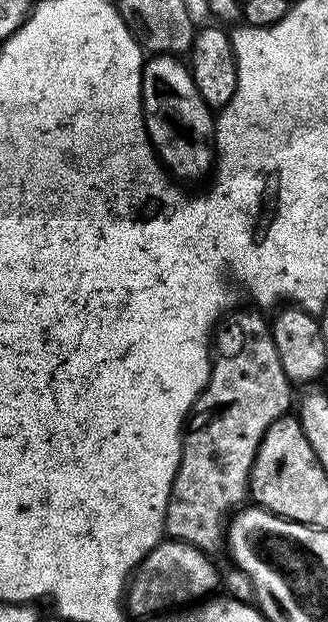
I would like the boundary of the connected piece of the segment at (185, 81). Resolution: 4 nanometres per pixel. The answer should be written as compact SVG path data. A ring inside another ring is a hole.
M154 55L149 59L151 61L140 70L142 118L146 124L146 134L149 135L151 143L154 145L154 152L157 153L159 161L166 166L167 170L183 182L194 181L197 177L204 176L205 173L207 176L216 161L213 142L215 114L206 106L204 99L200 99L200 91L196 91L196 83L192 79L189 68L183 62L181 65L178 62L181 60L177 56Z

